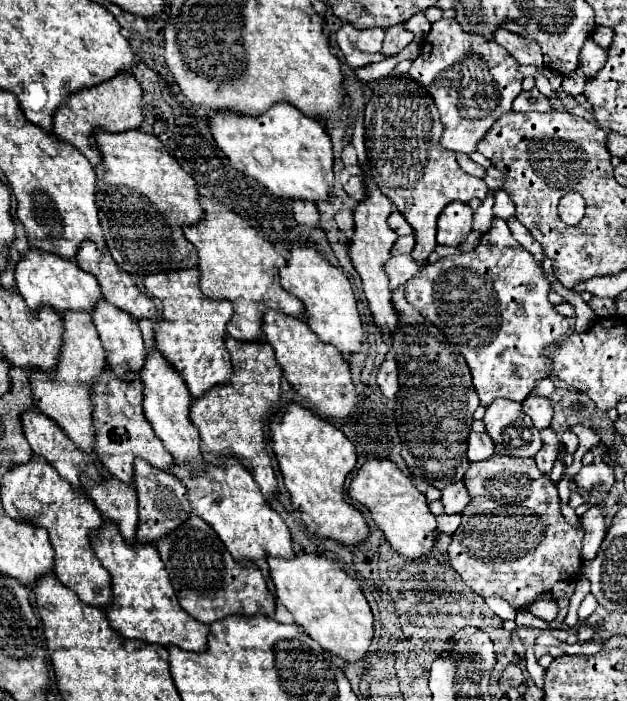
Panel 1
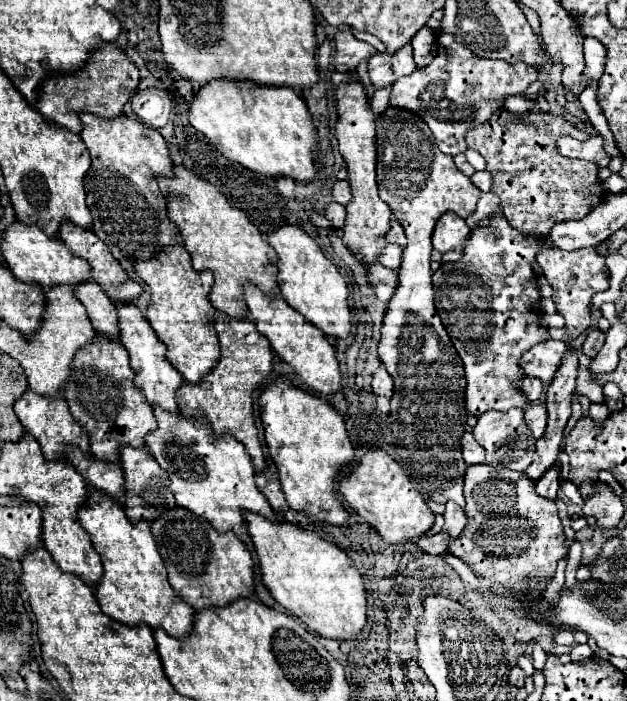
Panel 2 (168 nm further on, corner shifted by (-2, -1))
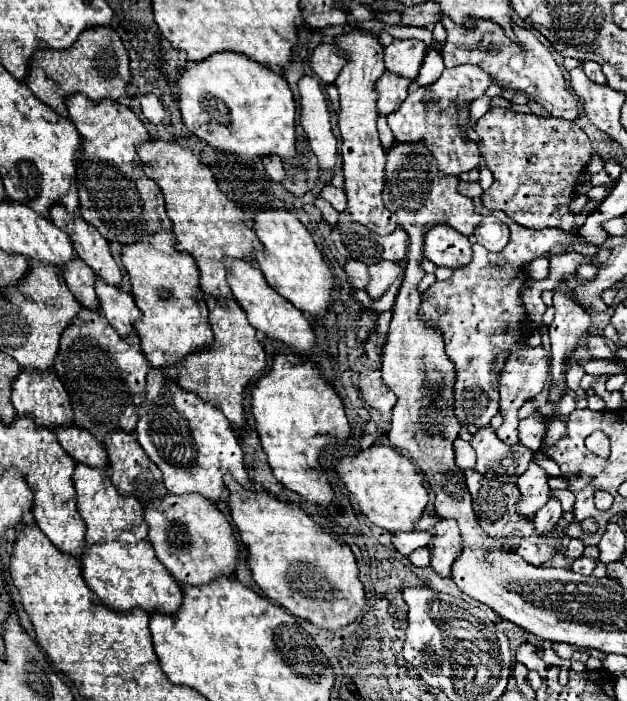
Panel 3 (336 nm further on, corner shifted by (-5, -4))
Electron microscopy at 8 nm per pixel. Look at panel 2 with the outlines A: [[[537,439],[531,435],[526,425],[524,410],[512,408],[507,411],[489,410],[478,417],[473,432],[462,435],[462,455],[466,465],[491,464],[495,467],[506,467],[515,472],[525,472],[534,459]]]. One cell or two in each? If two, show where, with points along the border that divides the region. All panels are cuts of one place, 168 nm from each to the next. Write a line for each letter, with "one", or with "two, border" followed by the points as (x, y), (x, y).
A: two, border (473, 432), (473, 437), (485, 450), (485, 462)

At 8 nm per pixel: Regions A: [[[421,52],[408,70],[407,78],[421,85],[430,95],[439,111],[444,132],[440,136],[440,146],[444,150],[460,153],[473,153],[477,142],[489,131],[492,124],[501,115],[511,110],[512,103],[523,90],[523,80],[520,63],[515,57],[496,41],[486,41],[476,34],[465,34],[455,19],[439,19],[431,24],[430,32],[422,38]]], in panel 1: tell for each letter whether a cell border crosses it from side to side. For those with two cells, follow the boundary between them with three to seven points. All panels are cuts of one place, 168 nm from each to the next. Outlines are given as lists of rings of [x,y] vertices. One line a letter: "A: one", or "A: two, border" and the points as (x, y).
A: one

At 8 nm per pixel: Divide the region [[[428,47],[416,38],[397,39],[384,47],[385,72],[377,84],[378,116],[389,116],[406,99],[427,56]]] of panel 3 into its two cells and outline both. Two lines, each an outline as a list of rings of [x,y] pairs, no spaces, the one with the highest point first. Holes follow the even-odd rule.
[[[395,38],[389,46],[384,47],[385,68],[394,75],[410,79],[410,84],[413,85],[427,52],[428,47],[422,40]]]
[[[385,72],[377,84],[378,116],[389,116],[390,113],[397,111],[398,107],[406,99],[410,91],[410,79],[404,79],[400,75],[394,75],[391,72]]]

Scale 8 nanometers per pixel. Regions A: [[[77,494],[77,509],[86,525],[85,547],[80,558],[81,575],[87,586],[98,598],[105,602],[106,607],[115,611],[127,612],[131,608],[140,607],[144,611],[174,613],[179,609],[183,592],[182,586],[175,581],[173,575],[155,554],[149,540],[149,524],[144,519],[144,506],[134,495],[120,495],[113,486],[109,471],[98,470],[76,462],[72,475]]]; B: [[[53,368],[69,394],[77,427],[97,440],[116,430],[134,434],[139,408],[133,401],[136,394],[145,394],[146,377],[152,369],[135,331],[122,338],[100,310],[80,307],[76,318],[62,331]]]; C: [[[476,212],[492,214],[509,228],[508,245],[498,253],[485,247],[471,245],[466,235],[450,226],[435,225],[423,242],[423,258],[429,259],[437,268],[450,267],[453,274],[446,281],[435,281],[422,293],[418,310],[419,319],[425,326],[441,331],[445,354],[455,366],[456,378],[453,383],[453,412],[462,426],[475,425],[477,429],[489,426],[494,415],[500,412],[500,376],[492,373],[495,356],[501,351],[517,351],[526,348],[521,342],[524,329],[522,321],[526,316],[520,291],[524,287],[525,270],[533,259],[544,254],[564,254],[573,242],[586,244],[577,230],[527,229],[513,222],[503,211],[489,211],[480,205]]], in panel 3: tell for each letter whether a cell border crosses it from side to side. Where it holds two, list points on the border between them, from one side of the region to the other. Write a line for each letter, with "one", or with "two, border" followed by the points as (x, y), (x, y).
A: one
B: one
C: two, border (472, 246), (470, 260), (453, 270)

